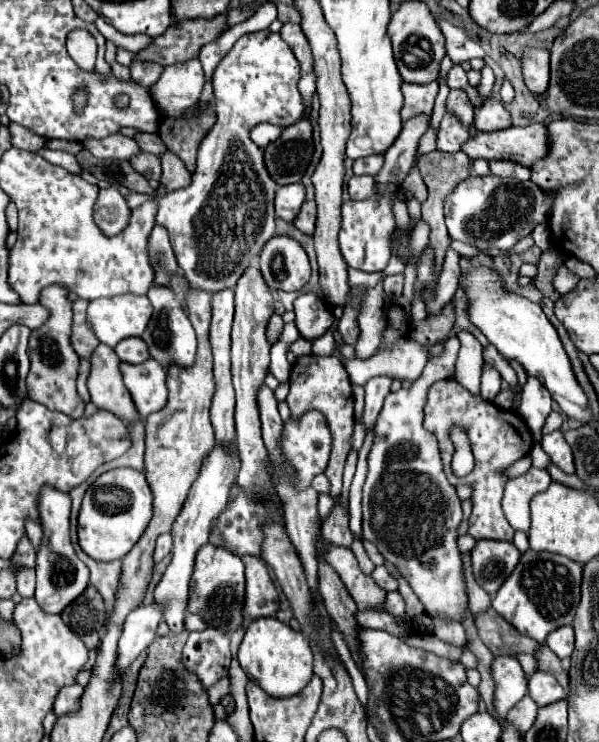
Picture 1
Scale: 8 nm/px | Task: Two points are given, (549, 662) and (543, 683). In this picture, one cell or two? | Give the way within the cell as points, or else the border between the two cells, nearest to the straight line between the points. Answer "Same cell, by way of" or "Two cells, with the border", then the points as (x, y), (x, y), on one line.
Two cells, with the border (538, 671), (552, 674), (564, 688), (566, 697)

